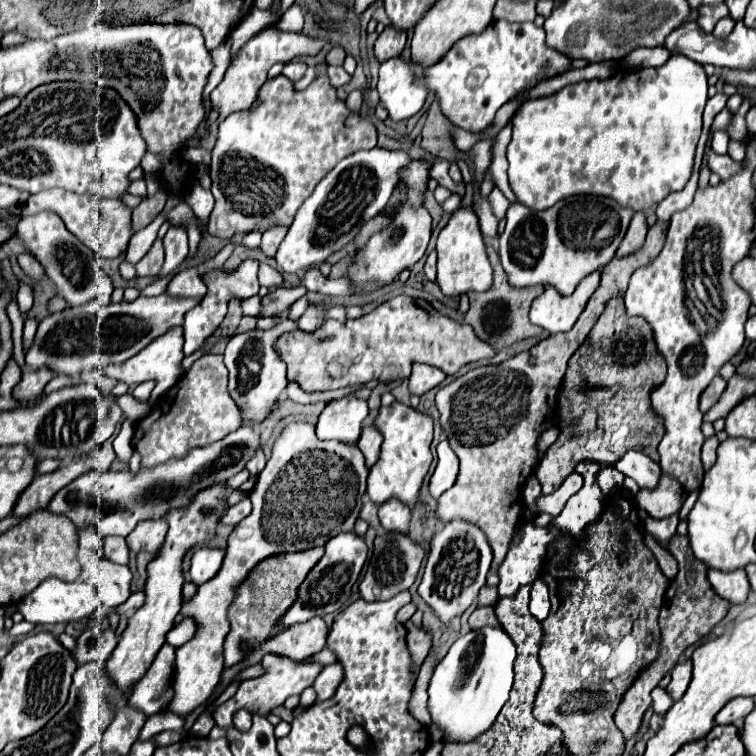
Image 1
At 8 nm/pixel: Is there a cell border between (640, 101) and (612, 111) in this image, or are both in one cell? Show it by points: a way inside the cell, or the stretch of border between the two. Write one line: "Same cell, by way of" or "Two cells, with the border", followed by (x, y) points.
Same cell, by way of (614, 108)

